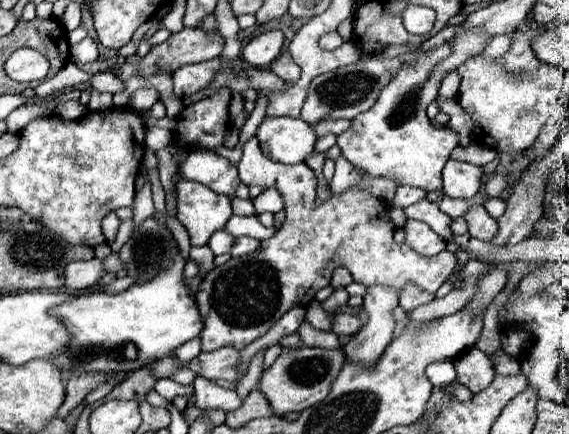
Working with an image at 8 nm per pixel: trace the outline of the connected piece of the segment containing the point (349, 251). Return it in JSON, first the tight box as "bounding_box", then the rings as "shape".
{"bounding_box":[196,137,458,351],"shape":[[[250,137],[242,151],[244,155],[238,163],[240,181],[244,185],[278,189],[286,203],[286,219],[268,241],[262,241],[256,257],[252,253],[230,259],[204,277],[196,293],[196,303],[204,315],[204,331],[200,335],[204,351],[226,345],[238,351],[244,349],[248,343],[262,337],[292,307],[308,307],[314,293],[330,285],[332,271],[338,265],[348,267],[354,281],[366,287],[390,285],[402,289],[404,283],[412,281],[428,293],[436,293],[456,269],[458,261],[450,251],[442,251],[436,257],[422,257],[406,243],[394,243],[394,225],[382,219],[386,207],[368,191],[350,189],[316,205],[318,181],[308,165],[282,165],[268,159],[256,137]]]}

